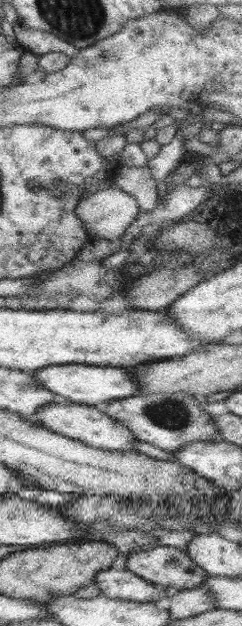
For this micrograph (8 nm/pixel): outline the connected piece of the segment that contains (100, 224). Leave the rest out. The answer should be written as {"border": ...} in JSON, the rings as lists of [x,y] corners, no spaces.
{"border":[[[109,188],[98,190],[96,193],[89,195],[87,199],[82,198],[78,202],[76,214],[80,220],[83,220],[83,225],[90,241],[106,239],[111,242],[124,235],[127,227],[137,219],[139,211],[138,203],[134,197],[131,197],[122,189]]]}

